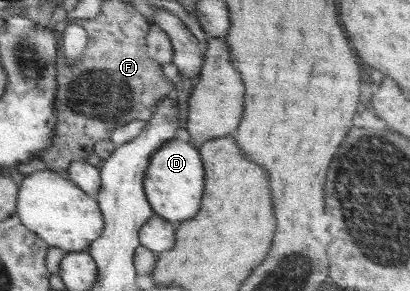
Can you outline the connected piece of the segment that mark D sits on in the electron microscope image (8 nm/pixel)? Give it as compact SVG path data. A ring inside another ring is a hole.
M174 137L151 154L143 176L143 189L154 214L178 223L192 218L202 204L205 170L197 147Z

